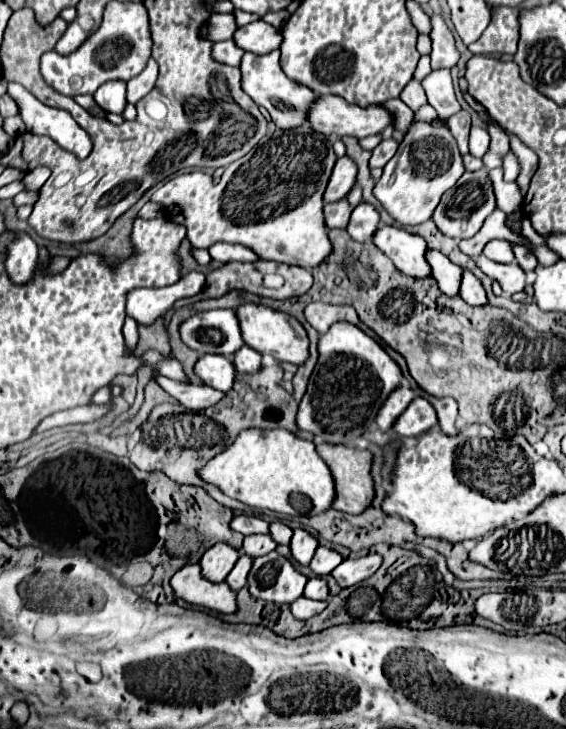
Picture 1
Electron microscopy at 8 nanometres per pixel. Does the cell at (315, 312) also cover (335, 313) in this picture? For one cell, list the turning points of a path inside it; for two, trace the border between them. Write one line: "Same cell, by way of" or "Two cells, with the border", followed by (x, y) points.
Same cell, by way of (325, 315)

